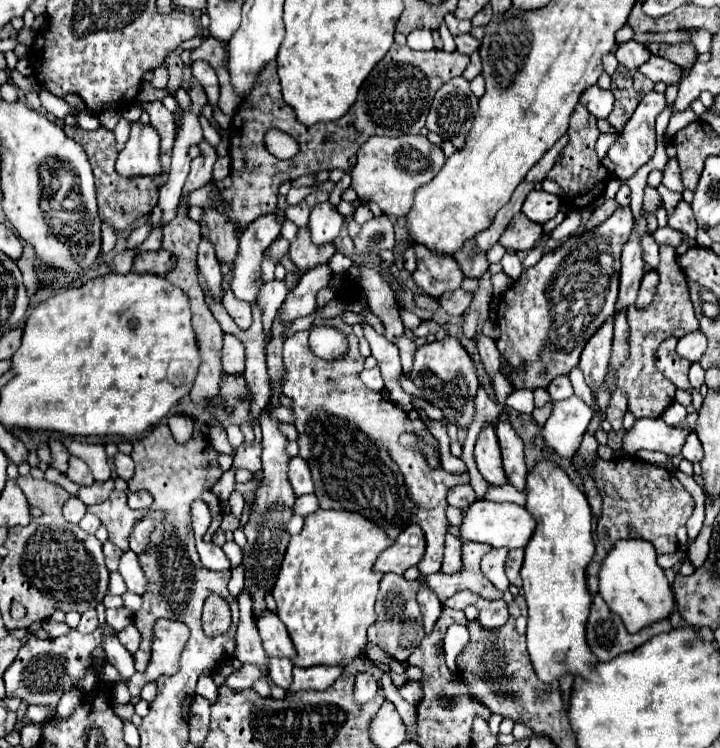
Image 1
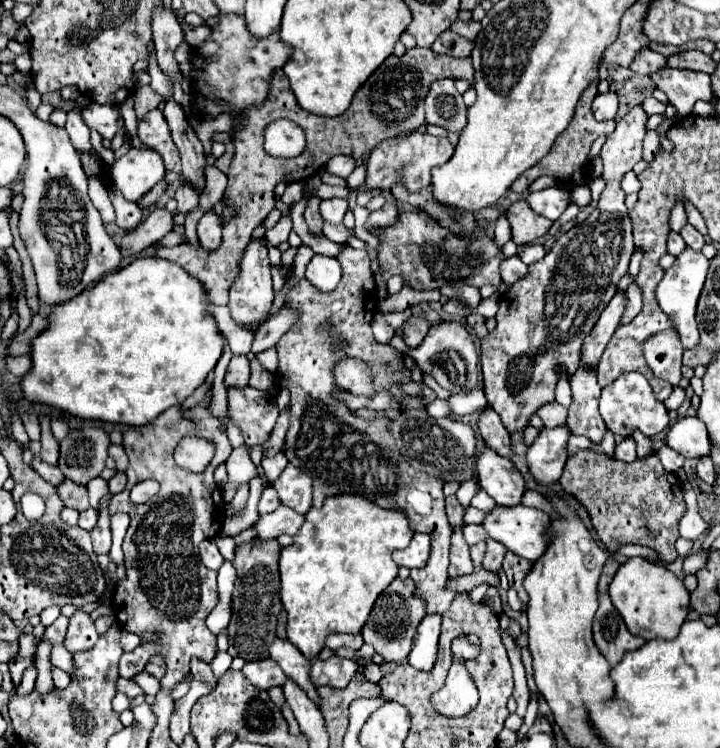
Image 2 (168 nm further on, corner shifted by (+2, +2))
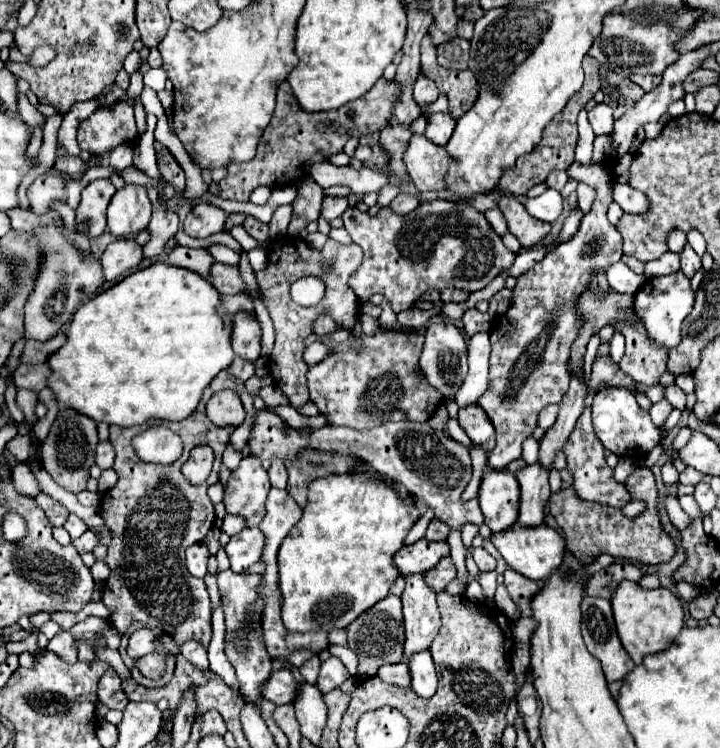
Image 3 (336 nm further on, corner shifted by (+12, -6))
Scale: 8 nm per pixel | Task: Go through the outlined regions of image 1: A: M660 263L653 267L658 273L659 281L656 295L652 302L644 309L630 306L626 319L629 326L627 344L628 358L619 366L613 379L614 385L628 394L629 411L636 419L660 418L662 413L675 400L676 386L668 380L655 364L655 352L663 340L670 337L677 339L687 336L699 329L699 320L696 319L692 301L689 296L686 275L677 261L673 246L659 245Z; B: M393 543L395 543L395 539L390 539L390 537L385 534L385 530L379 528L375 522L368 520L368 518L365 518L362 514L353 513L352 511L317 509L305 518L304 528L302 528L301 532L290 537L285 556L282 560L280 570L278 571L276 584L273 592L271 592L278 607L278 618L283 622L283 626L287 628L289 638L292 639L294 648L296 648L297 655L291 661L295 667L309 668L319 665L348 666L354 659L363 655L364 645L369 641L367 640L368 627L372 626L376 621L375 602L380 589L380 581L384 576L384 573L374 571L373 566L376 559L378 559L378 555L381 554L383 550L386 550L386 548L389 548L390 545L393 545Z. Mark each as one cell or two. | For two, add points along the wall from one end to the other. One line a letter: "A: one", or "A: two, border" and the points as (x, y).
A: one
B: one

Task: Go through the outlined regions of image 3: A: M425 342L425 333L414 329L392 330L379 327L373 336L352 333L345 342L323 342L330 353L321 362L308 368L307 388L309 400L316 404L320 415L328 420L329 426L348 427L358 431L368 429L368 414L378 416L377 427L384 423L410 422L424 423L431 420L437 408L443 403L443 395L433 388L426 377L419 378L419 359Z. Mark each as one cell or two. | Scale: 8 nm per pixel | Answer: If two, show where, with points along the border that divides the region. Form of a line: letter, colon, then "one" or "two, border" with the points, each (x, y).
A: one

